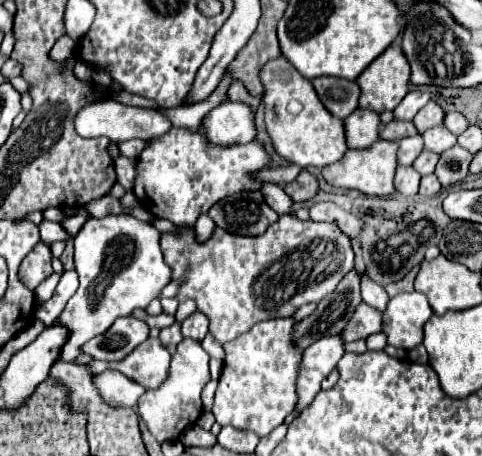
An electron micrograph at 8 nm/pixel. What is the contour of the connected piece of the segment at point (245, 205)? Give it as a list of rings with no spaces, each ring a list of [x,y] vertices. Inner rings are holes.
[[[260,191],[234,193],[212,205],[208,215],[218,227],[238,235],[260,235],[278,219],[278,213],[266,205]]]

